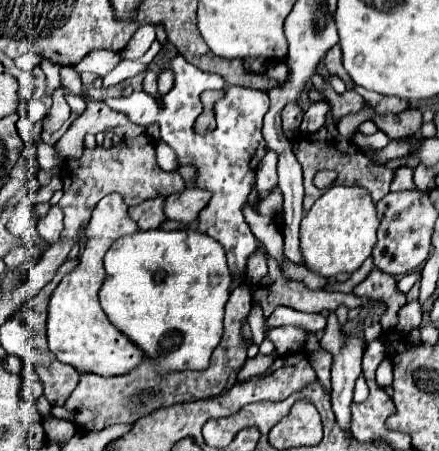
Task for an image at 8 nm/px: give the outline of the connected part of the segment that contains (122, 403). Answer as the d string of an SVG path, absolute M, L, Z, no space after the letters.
M240 284L232 292L232 296L226 304L222 340L212 354L210 366L202 372L188 370L188 372L176 372L176 374L168 374L168 376L156 376L152 360L144 360L134 370L130 370L128 374L122 374L122 376L104 378L104 376L96 376L96 374L82 374L80 384L76 386L76 390L70 394L70 398L66 402L66 410L72 412L76 428L104 430L106 426L112 426L112 424L130 424L130 422L136 422L138 418L150 414L152 410L220 394L224 390L228 376L232 372L240 370L242 364L246 362L248 346L240 338L240 326L242 326L240 320L244 320L248 316L250 308L252 308L252 304L250 304L248 284Z

